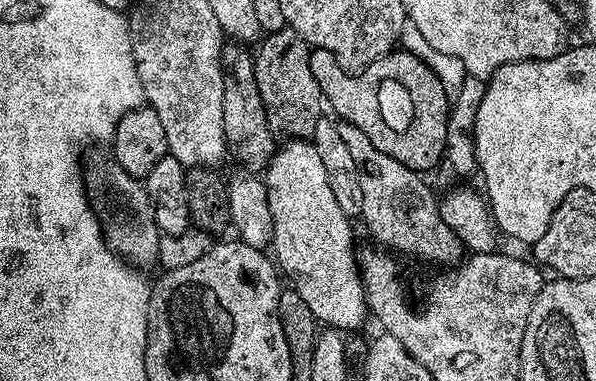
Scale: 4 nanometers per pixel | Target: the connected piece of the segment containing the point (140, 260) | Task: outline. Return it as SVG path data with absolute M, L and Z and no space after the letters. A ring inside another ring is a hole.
M93 149L84 156L83 178L85 190L92 200L93 211L97 214L101 229L105 233L105 239L114 255L121 256L124 262L133 264L134 268L137 269L149 267L153 262L156 264L161 257L160 245L163 234L156 225L155 209L152 208L152 201L146 184L138 176L125 171L117 158L105 149Z

